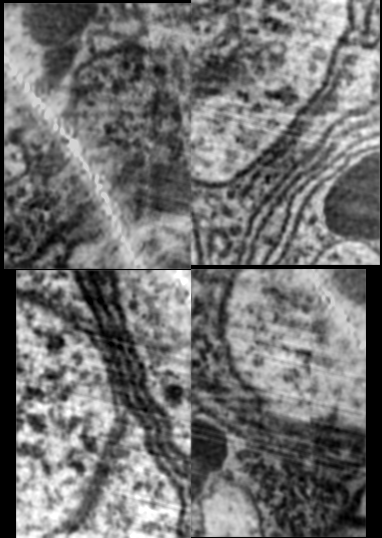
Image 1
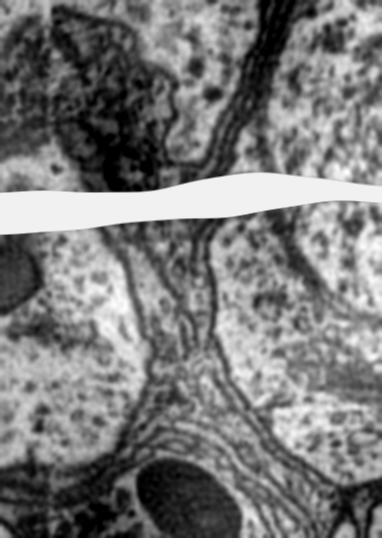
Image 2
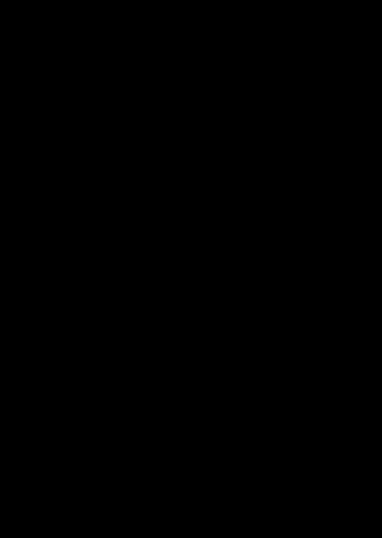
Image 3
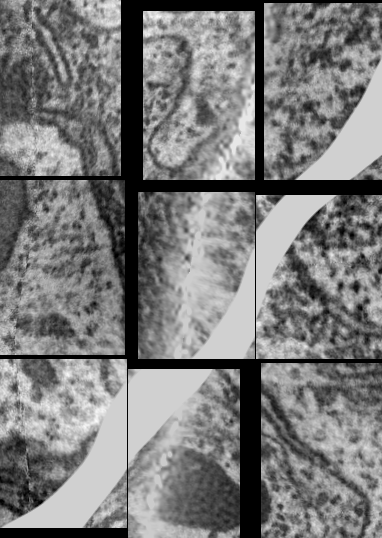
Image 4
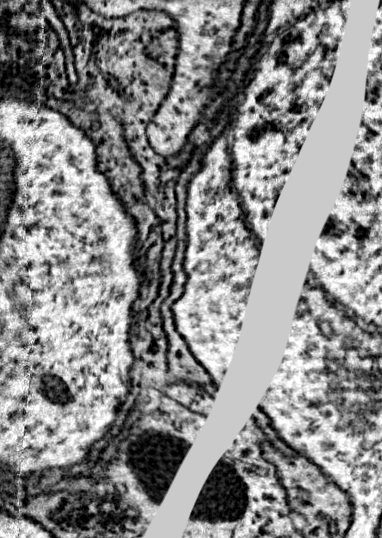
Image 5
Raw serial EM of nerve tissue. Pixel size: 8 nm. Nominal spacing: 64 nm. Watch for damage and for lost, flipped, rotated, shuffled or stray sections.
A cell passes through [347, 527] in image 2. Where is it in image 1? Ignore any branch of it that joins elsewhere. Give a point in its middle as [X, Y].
[218, 243]

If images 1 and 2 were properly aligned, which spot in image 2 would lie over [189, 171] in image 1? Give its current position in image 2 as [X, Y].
[9, 148]

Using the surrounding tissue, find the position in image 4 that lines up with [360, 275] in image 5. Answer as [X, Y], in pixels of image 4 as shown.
[343, 275]

